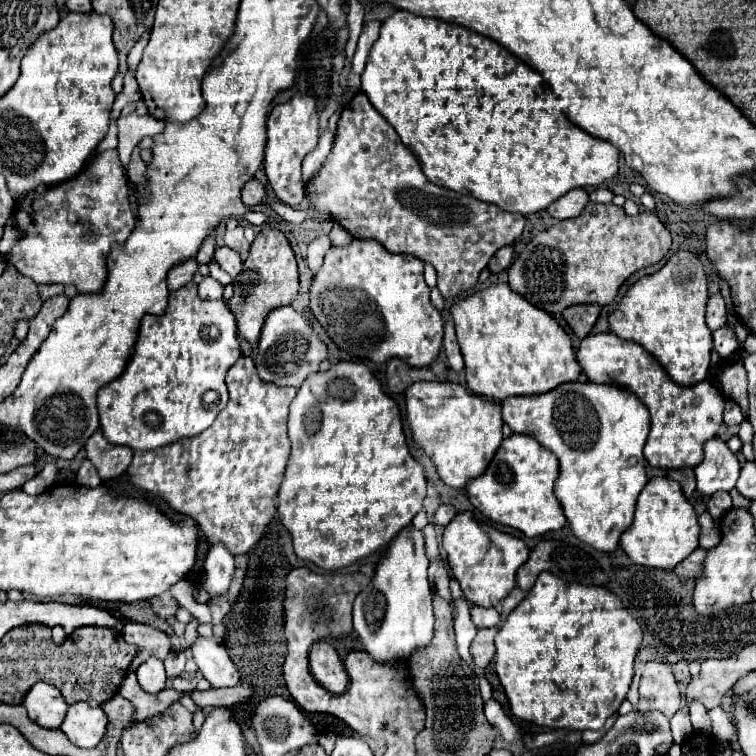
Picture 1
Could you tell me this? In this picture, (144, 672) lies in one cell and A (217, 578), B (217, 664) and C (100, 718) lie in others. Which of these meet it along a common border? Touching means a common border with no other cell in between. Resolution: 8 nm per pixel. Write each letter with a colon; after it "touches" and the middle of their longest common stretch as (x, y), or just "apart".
A: apart
B: apart
C: apart

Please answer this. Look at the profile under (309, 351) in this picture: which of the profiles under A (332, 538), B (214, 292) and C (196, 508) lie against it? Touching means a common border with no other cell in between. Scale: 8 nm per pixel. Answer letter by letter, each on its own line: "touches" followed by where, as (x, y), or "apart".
A: touches (306, 378)
B: apart
C: touches (269, 381)

